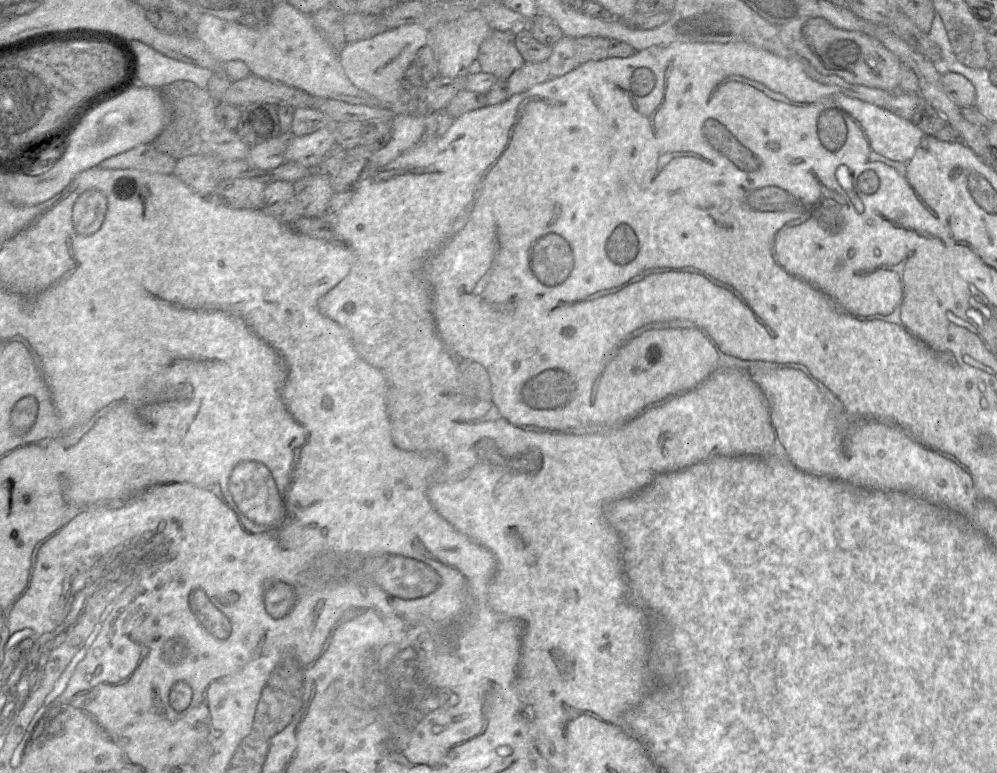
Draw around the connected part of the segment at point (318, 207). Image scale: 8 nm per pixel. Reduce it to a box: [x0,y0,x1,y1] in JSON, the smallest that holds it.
[293,173,334,217]

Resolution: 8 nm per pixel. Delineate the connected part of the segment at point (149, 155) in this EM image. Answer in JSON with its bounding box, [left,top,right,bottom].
[96,143,177,174]

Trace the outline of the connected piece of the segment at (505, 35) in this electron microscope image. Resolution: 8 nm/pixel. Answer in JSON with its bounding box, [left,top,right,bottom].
[477,30,526,81]

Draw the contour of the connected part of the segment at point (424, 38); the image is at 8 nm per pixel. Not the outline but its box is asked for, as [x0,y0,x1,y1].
[339,24,430,107]

